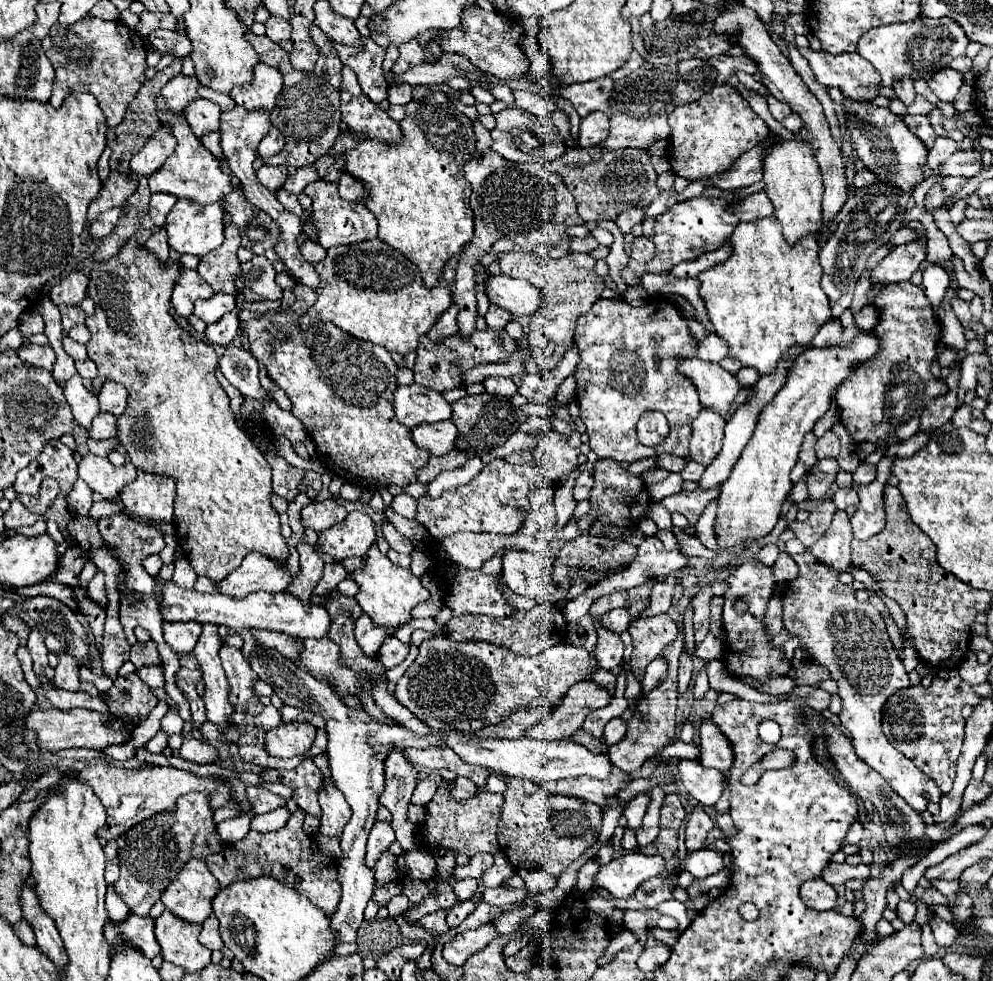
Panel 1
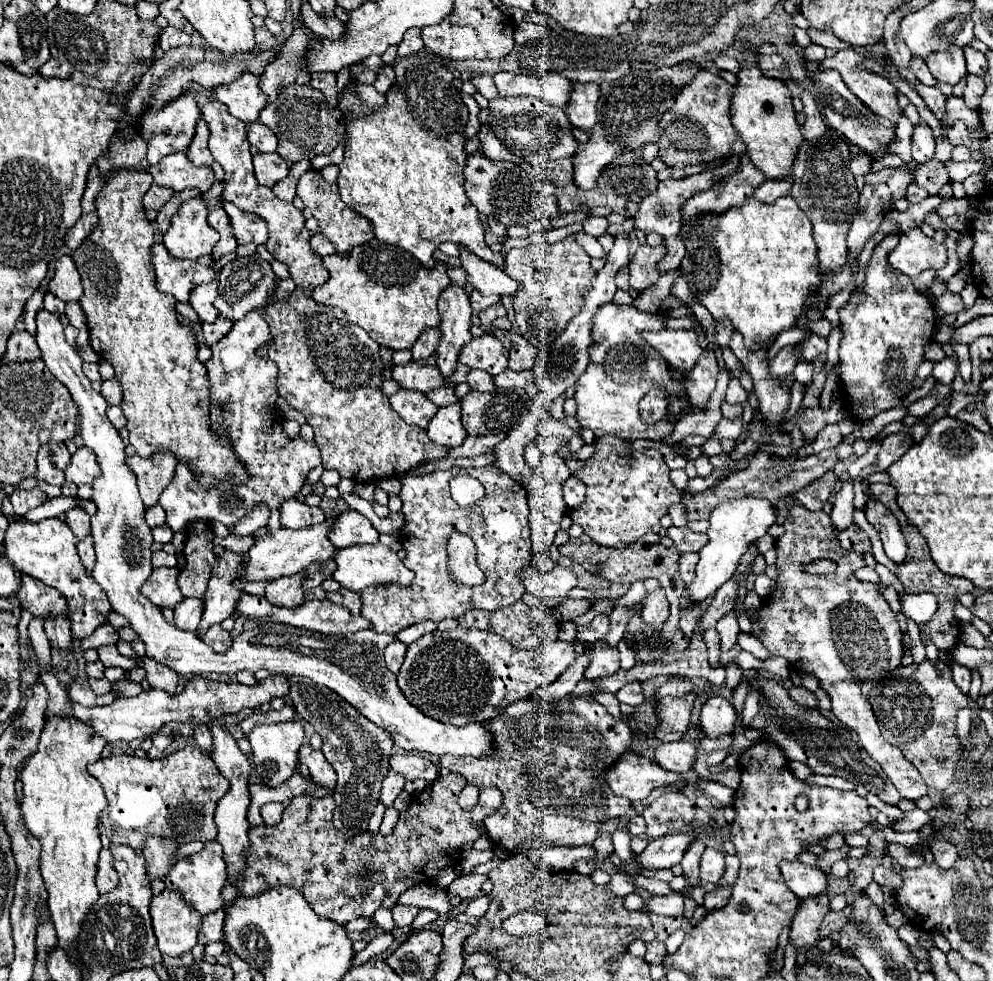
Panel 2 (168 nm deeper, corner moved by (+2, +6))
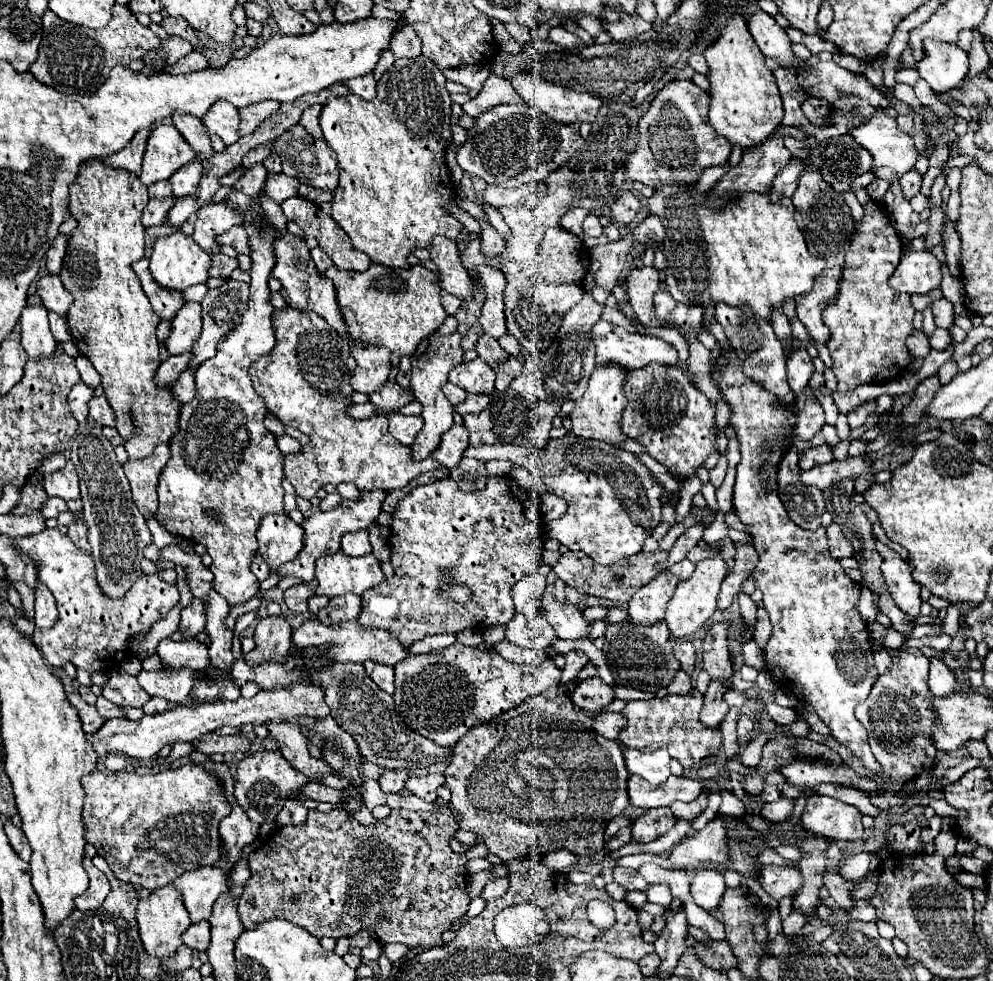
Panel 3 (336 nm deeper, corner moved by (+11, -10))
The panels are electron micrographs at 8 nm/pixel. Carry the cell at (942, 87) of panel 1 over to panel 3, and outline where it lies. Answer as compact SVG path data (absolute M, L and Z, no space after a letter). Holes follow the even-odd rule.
M926 40L926 56L918 62L920 76L934 92L948 92L960 84L968 72L968 54L952 44Z

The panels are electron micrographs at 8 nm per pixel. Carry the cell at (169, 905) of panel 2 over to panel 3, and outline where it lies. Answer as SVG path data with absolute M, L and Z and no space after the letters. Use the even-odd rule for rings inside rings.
M172 884L154 890L150 898L140 898L138 910L136 910L136 918L138 918L140 938L142 938L142 944L144 944L146 952L150 956L154 956L154 958L160 958L162 962L176 956L176 950L182 946L182 934L192 924L190 916L186 912L186 906L182 904L180 892Z

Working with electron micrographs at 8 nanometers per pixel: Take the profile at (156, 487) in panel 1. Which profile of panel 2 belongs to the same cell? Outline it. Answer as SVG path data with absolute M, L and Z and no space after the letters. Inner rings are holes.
M155 452L155 456L149 458L141 458L135 454L127 458L127 464L137 474L137 484L143 502L147 506L153 506L159 502L161 492L173 480L177 458L173 452Z

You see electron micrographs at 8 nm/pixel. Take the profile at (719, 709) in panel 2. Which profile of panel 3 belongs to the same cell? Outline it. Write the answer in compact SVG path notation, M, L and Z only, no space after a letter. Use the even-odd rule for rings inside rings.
M716 680L710 682L708 692L704 694L704 706L702 706L702 712L700 712L700 722L706 728L720 728L724 716L728 714L728 704L722 702L722 694L726 690L728 688L724 684L718 684Z

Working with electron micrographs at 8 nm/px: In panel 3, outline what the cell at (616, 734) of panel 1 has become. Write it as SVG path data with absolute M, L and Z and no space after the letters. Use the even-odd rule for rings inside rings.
M592 676L578 684L578 688L570 694L570 700L580 712L598 716L614 700L614 690L600 676Z

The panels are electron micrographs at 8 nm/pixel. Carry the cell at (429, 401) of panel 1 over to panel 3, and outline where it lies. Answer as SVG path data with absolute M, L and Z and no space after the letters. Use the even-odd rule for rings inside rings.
M390 412L388 420L390 420L390 434L398 442L402 442L406 446L412 446L414 440L416 440L416 434L422 428L422 418L420 416L404 416L404 414Z

